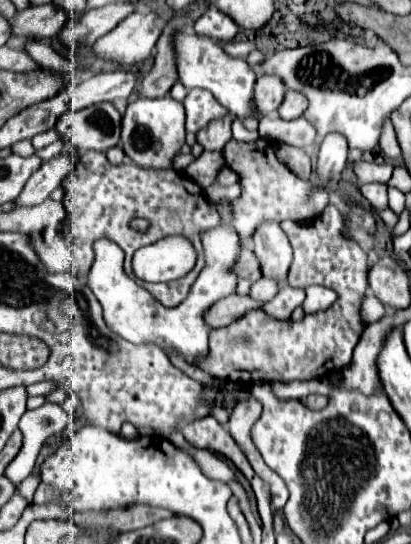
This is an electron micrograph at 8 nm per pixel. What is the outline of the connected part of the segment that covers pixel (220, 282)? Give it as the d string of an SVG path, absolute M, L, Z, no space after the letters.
M231 200L215 202L215 208L221 216L221 224L201 232L201 244L205 252L205 266L199 278L193 282L187 298L175 308L163 308L151 294L125 274L123 254L116 252L116 246L100 246L95 242L93 249L95 258L89 270L87 286L93 290L97 300L103 306L105 322L113 332L117 332L123 340L133 344L157 344L167 354L179 354L187 364L199 366L201 360L207 358L209 352L209 324L205 324L205 312L217 300L229 296L237 288L237 274L233 272L233 264L239 256L239 236L233 232L231 218L233 206Z

